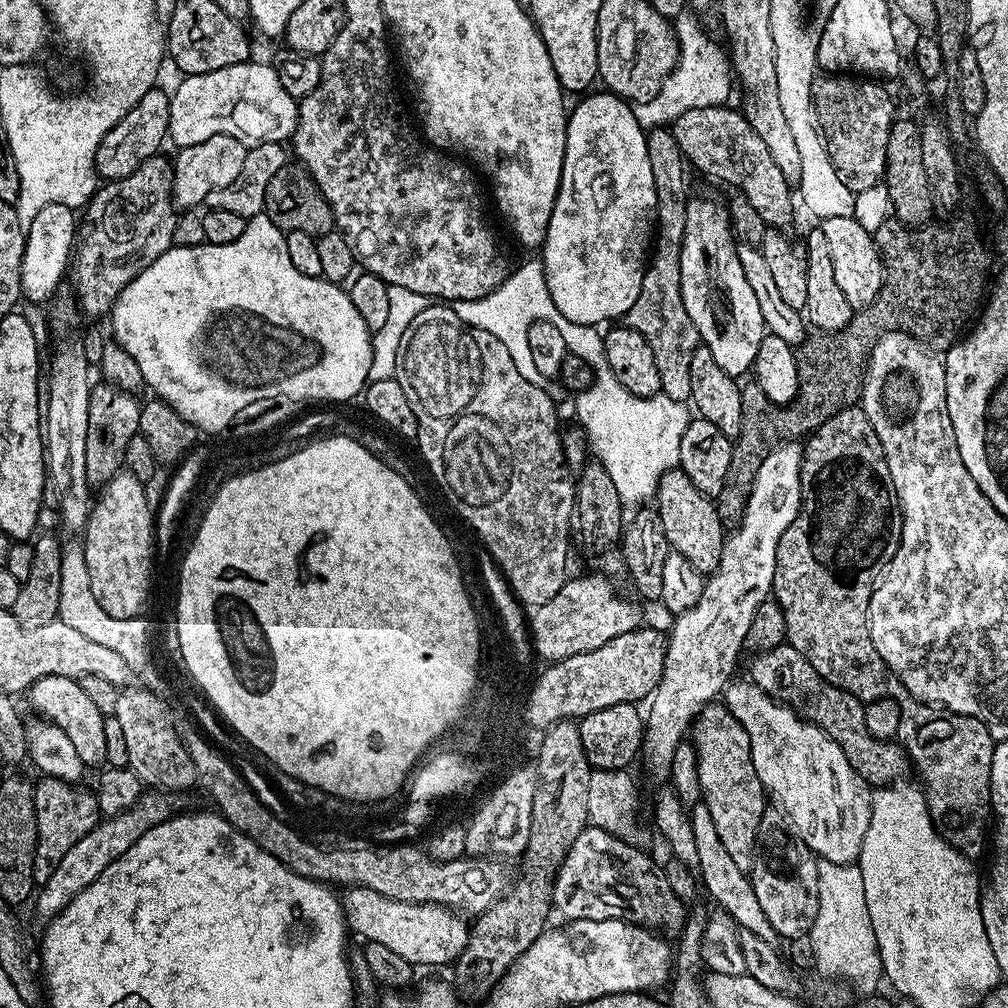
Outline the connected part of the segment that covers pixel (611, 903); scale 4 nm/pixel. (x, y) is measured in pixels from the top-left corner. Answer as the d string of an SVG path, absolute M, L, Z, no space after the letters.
M593 824L580 832L572 851L555 875L552 903L555 911L563 914L565 921L618 921L628 916L628 922L632 924L632 912L628 912L628 904L624 904L627 872L632 872L632 860L646 860L651 855L628 842L625 837L616 836Z

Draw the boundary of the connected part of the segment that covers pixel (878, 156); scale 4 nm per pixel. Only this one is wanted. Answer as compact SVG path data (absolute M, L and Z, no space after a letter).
M820 74L812 84L817 129L828 145L830 162L834 162L853 194L881 183L888 171L886 142L897 112L891 94L880 84L883 83L852 74Z

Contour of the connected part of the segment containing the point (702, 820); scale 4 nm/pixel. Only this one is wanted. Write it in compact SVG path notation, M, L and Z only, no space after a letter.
M701 802L691 805L690 815L694 826L694 843L698 849L698 880L703 891L705 888L716 899L715 907L726 912L741 929L775 945L778 937L774 926L770 926L770 918L766 918L766 914L762 914L762 906L758 906L751 879L738 866L738 862L730 858L726 846L722 846L722 838L718 838L718 830L714 827L714 818L710 818L710 810Z

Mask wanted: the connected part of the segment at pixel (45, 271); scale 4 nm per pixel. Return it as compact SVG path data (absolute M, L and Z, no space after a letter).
M51 203L45 209L38 210L37 217L26 230L23 264L20 267L21 295L27 301L43 305L55 292L67 266L69 269L77 234L78 218L75 209L62 203Z

